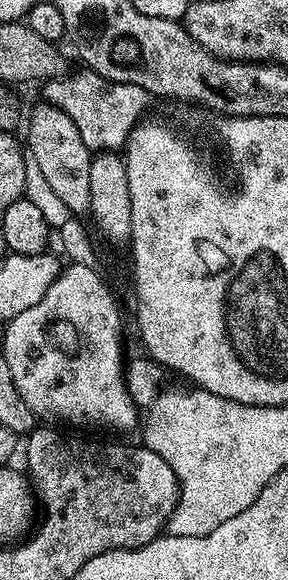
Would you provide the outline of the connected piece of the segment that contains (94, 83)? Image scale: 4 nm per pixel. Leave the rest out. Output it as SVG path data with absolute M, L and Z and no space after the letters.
M87 67L81 70L81 73L69 72L65 76L43 82L43 100L70 115L74 127L78 127L78 135L82 135L82 143L86 143L88 149L123 150L128 144L132 126L147 114L144 112L148 109L150 95L142 87L134 87L134 83L113 83Z

